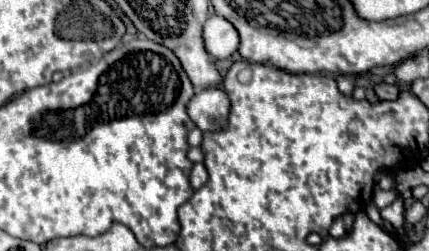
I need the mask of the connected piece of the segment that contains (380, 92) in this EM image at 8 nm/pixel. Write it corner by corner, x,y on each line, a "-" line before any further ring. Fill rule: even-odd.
378,83
378,85
374,85
374,91
376,91
378,99
396,99
398,97
398,87
396,85

